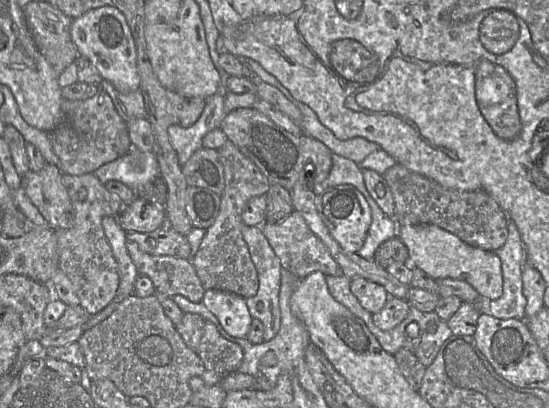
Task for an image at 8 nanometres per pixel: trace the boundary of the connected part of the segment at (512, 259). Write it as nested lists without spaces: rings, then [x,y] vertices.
[[[508,218],[508,236],[495,252],[501,261],[503,293],[488,305],[488,314],[506,320],[525,320],[527,300],[522,289],[522,270],[526,263],[526,249],[515,222]]]

